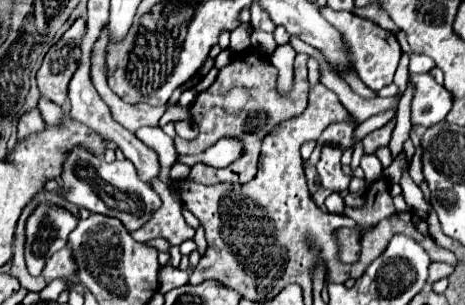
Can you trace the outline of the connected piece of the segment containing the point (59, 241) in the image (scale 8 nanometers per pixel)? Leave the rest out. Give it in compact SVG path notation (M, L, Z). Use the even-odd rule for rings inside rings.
M39 205L27 219L25 261L27 271L39 277L47 259L67 245L69 233L77 227L77 219L61 207Z

